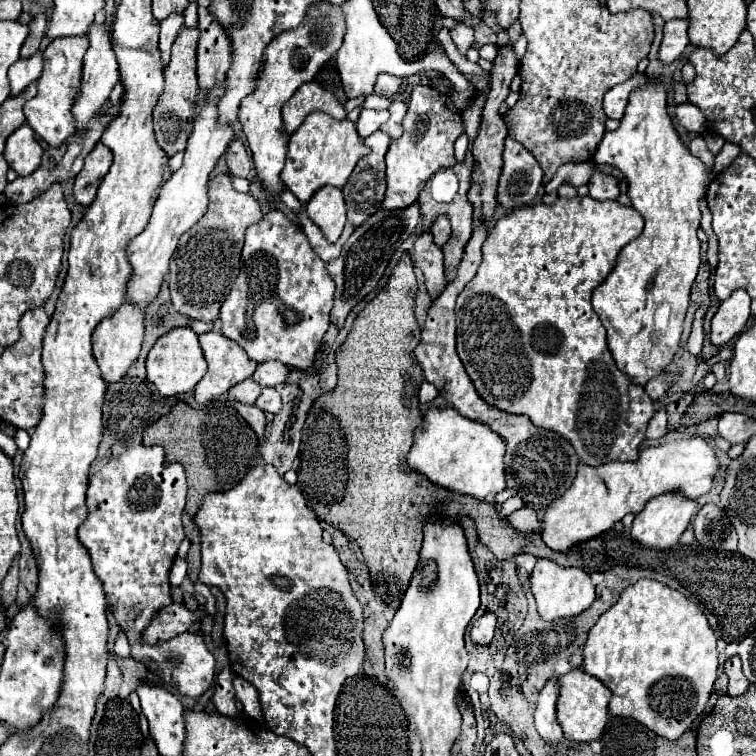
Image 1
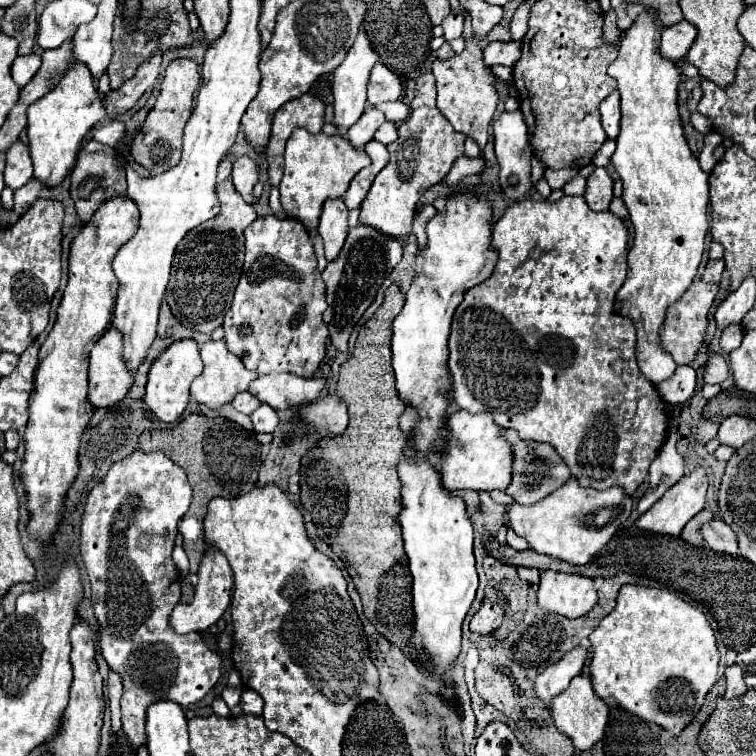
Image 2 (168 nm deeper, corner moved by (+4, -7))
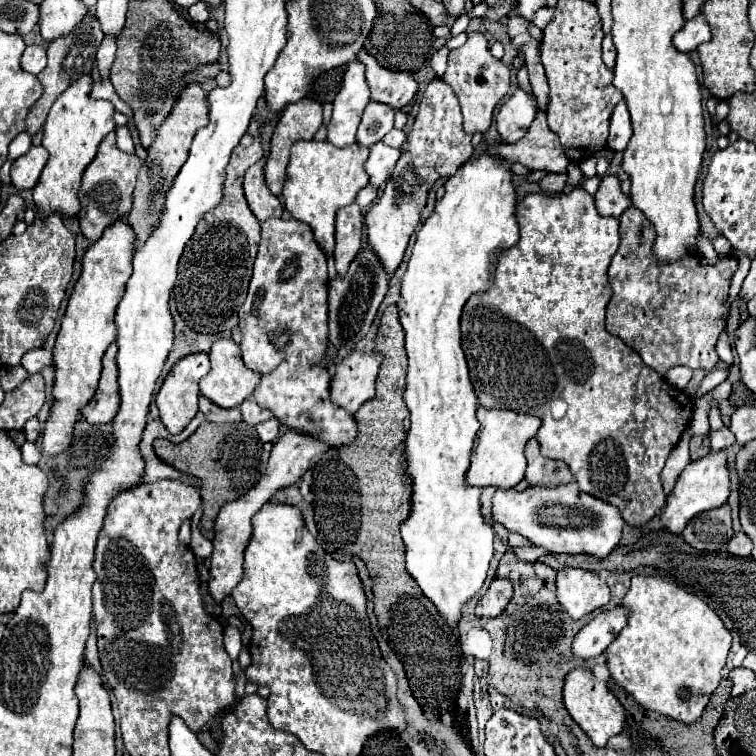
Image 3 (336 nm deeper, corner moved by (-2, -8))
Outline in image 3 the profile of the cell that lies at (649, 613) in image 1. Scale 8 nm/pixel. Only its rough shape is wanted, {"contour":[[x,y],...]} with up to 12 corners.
{"contour":[[633,576],[607,648],[643,708],[695,722],[731,632],[705,600]]}

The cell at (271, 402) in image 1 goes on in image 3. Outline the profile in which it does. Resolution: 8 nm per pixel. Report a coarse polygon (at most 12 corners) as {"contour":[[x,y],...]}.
{"contour":[[275,418],[257,426],[259,440],[275,442],[279,436],[279,422]]}

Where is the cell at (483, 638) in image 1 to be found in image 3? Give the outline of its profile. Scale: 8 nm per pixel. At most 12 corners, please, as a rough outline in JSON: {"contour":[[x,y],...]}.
{"contour":[[493,578],[477,602],[481,618],[493,618],[505,610],[513,596],[507,578]]}

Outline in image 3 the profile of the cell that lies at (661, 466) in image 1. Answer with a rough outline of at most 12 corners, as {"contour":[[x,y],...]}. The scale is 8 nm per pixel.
{"contour":[[577,482],[497,488],[491,518],[553,554],[605,558],[619,508]]}

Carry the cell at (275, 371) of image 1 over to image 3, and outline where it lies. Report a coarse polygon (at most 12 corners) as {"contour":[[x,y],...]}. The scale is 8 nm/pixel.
{"contour":[[285,366],[253,390],[261,408],[329,448],[349,446],[355,416],[329,398],[321,366]]}

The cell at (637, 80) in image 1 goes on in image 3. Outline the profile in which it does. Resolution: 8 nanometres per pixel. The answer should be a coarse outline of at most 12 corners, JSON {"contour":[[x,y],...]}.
{"contour":[[621,100],[611,116],[607,146],[623,152],[631,140],[631,118]]}

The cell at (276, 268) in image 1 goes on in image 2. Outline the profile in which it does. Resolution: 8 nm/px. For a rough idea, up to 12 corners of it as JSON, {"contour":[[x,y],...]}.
{"contour":[[257,217],[225,343],[313,377],[325,283],[301,221]]}

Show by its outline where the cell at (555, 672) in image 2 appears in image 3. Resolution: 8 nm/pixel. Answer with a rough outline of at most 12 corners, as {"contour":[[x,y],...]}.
{"contour":[[623,604],[603,610],[573,640],[573,654],[603,654],[625,624]]}

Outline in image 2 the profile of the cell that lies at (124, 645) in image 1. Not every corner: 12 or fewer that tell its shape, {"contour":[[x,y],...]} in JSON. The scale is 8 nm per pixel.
{"contour":[[109,671],[107,697],[113,731],[121,729],[121,675]]}

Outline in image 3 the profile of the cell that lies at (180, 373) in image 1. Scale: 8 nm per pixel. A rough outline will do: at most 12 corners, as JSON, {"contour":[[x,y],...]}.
{"contour":[[207,354],[181,358],[155,402],[171,434],[197,414]]}

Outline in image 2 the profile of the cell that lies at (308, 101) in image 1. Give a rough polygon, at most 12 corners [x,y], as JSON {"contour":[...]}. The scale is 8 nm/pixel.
{"contour":[[311,93],[273,117],[267,145],[269,183],[283,177],[283,151],[295,127],[319,133],[325,103]]}

